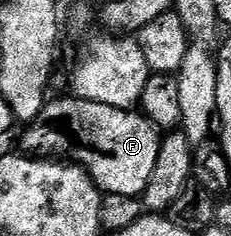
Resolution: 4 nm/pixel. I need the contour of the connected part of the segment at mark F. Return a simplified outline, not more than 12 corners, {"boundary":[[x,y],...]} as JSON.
{"boundary":[[66,96],[22,152],[70,158],[100,193],[142,198],[160,130],[138,112]]}

